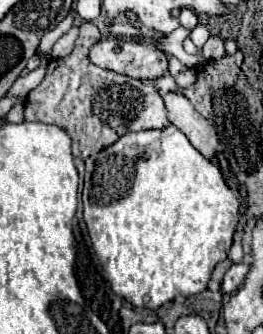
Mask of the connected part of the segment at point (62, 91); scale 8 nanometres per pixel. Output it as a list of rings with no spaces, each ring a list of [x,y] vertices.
[[[93,23],[79,27],[75,49],[65,59],[53,59],[47,67],[47,75],[39,87],[27,95],[25,121],[39,121],[63,127],[73,141],[73,157],[87,159],[93,153],[113,145],[119,137],[131,131],[165,129],[169,119],[165,105],[151,81],[131,79],[113,71],[105,71],[93,65],[87,57],[89,47],[101,39],[99,29]]]

